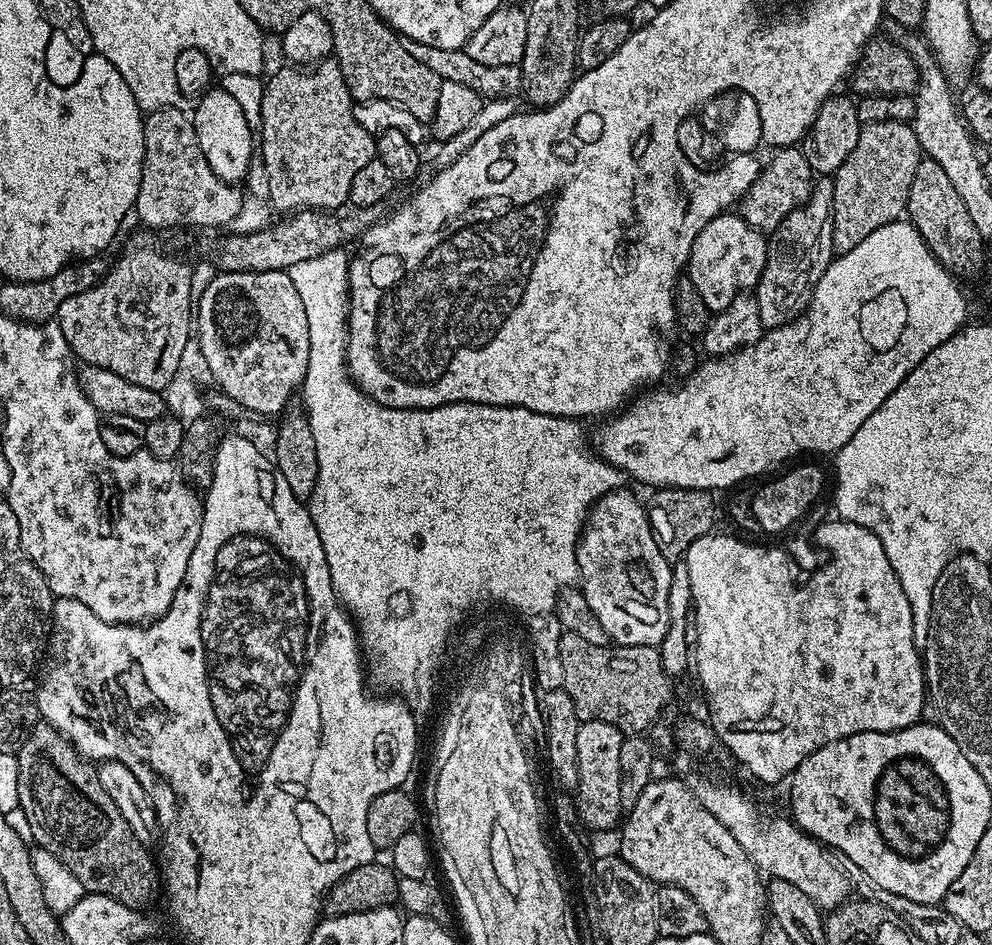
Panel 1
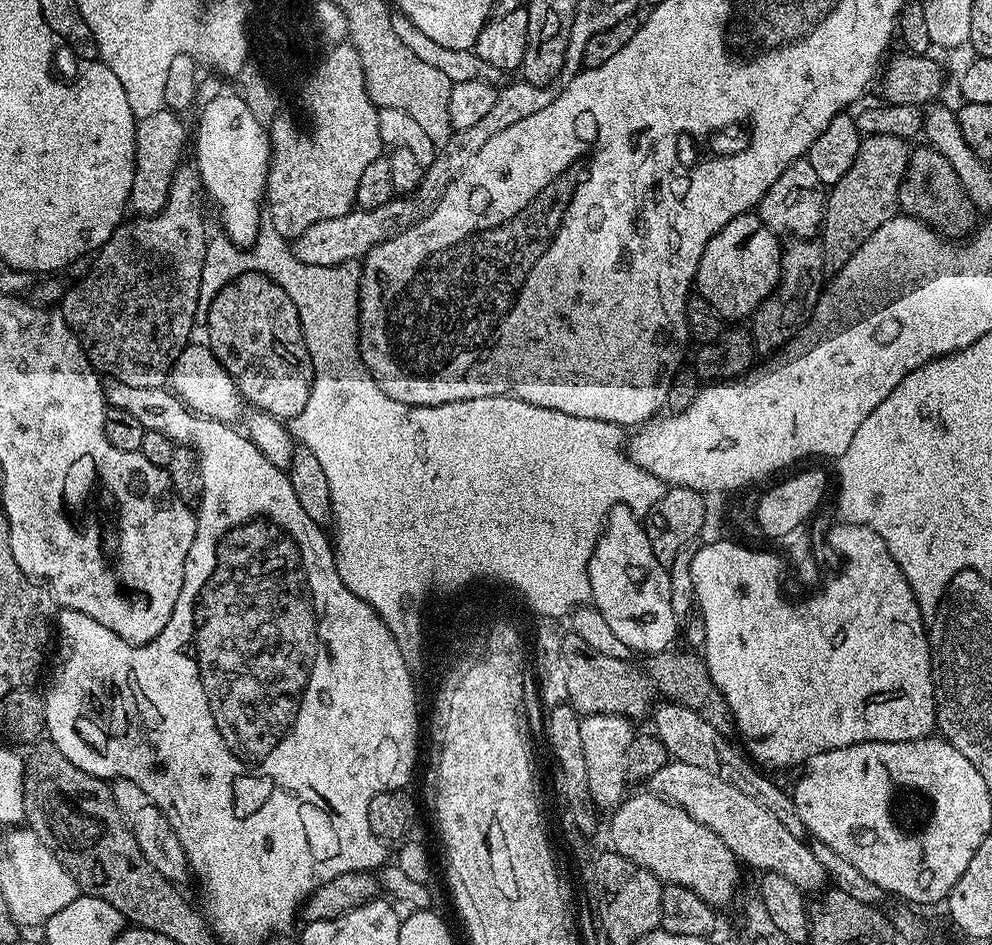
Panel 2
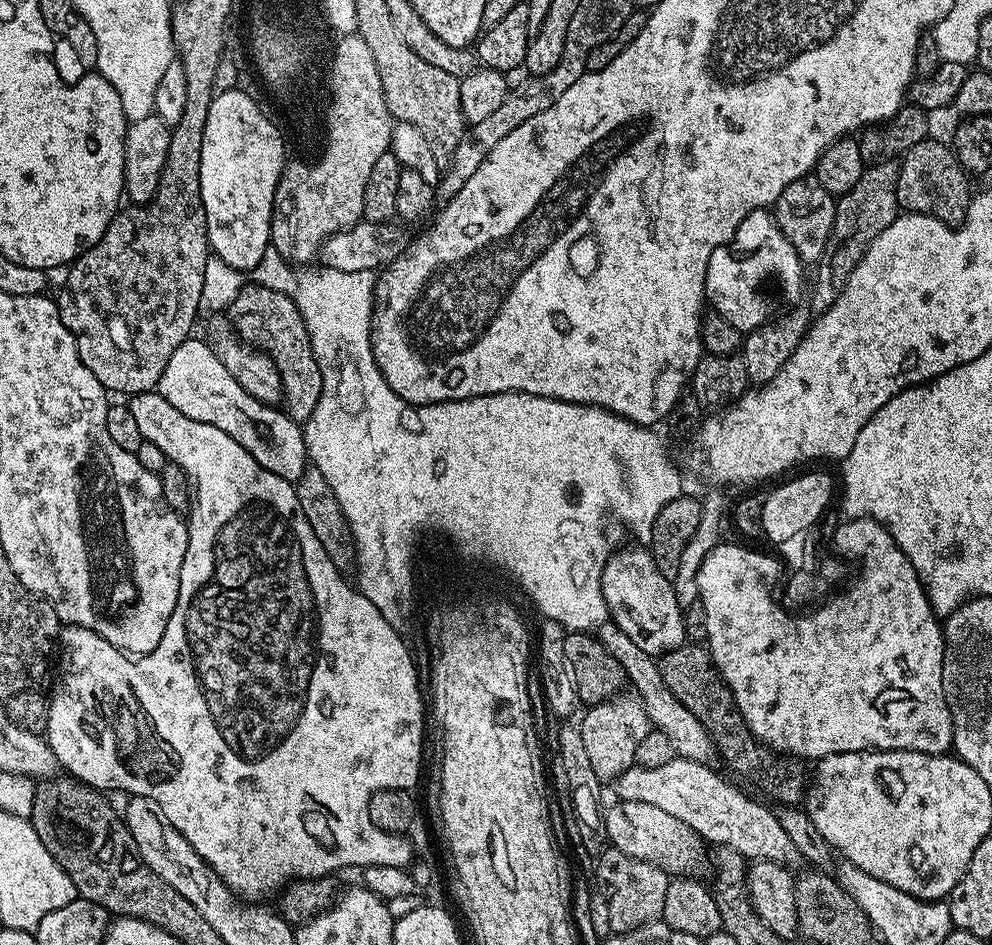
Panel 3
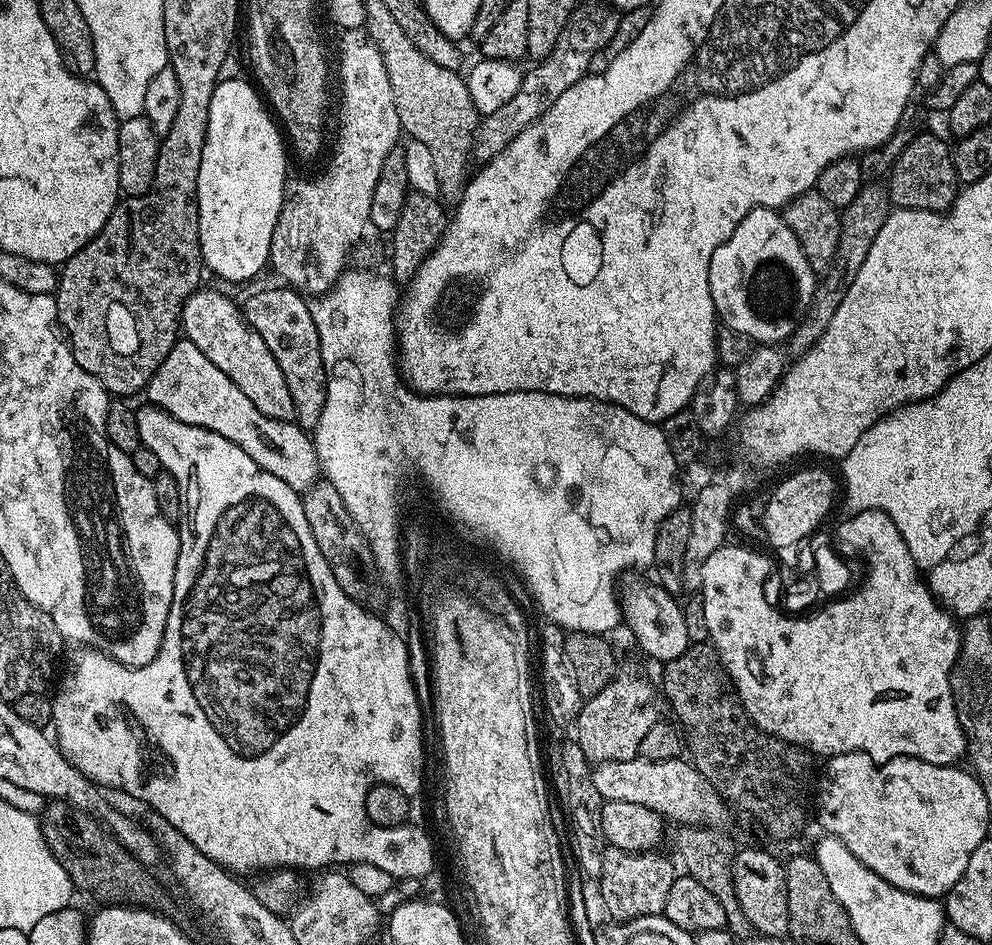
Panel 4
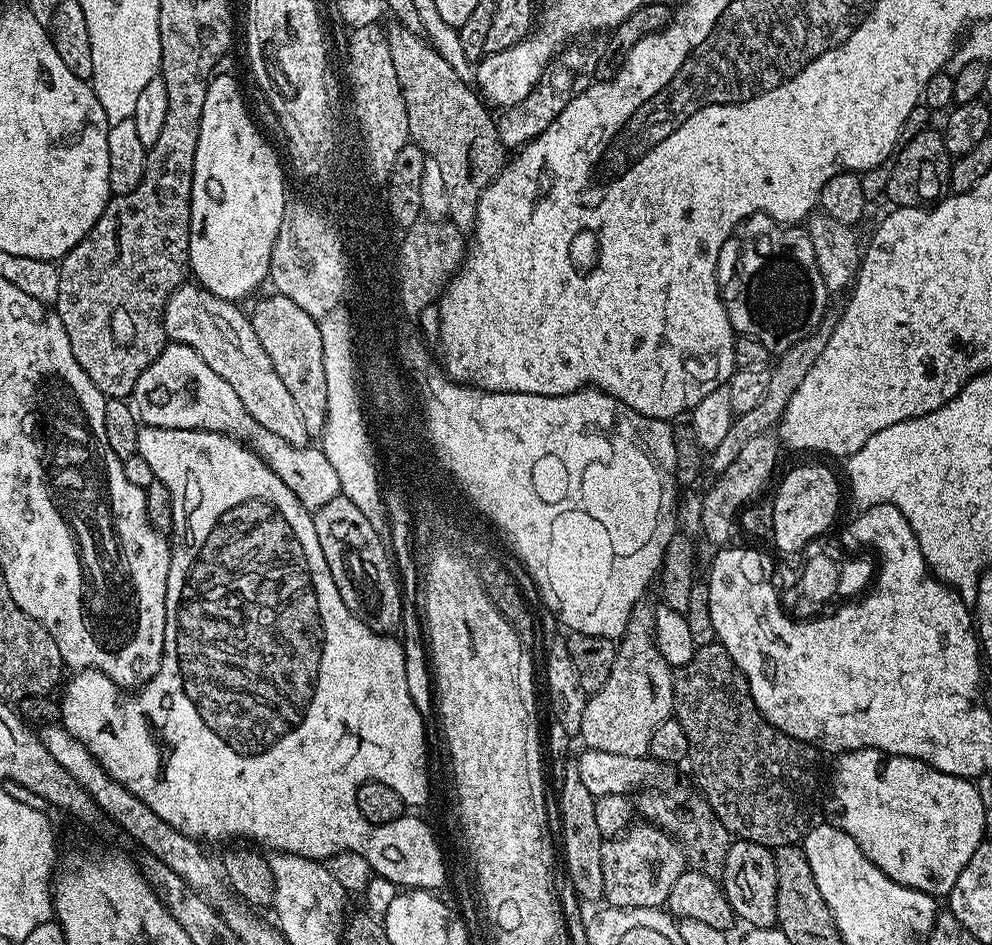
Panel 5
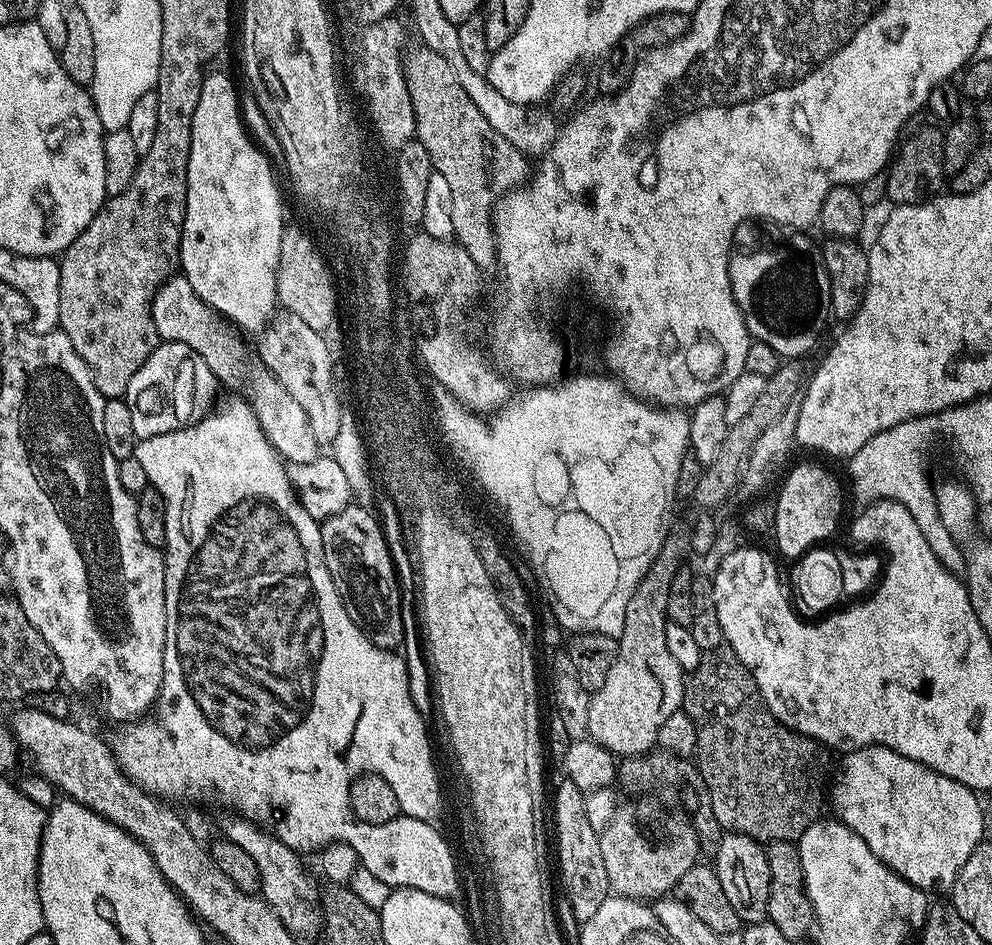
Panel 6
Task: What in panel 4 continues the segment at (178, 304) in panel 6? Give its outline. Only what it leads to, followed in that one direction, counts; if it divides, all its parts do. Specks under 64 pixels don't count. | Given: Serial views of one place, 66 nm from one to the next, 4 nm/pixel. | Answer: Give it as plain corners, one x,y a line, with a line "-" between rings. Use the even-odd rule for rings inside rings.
204,291
193,292
180,310
183,335
194,342
194,346
198,346
198,350
202,350
202,354
206,354
206,358
210,358
210,362
214,362
214,366
250,398
250,402
254,402
259,412
274,420
291,421
296,414
294,402
282,366
278,366
274,354
270,354
270,346
266,346
259,334
245,323
241,309
230,297

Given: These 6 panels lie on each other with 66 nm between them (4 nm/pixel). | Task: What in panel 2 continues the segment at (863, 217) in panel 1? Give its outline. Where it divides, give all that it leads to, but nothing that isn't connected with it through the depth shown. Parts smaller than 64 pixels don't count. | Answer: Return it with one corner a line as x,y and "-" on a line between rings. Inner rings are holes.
878,134
865,136
860,141
860,149
853,165
850,166
837,184
831,185
824,206
824,223
822,225
822,247
824,250
824,267
835,274
843,268
844,263
874,234
898,215
900,206
900,187
906,174
909,141

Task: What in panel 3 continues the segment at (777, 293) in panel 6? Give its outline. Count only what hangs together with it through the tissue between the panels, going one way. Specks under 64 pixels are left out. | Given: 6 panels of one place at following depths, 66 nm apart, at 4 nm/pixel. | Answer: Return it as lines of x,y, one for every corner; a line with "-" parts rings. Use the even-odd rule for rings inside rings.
756,208
742,218
731,238
718,245
714,254
710,254
704,295
711,311
726,318
726,322
730,322
730,326
737,328
741,334
747,334
773,315
772,307
776,304
776,291
779,288
792,292
799,286
800,268
800,256
786,234
782,234
776,225
775,215
763,208

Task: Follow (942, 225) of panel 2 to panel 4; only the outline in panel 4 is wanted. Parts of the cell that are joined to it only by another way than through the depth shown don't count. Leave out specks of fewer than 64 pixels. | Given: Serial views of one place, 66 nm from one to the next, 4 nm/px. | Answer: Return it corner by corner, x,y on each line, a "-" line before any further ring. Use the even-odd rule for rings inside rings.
925,130
900,151
898,158
892,163
887,173
886,191
889,201
896,208
913,208
927,212
947,212
956,201
958,181
952,148
940,136
931,136
931,131

